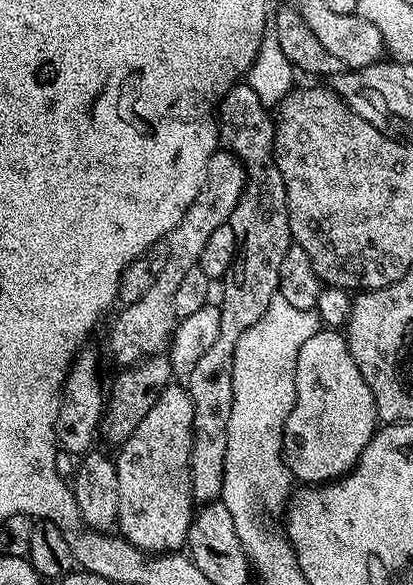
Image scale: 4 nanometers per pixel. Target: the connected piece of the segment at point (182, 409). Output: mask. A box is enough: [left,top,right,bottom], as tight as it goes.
[114,385,193,553]

